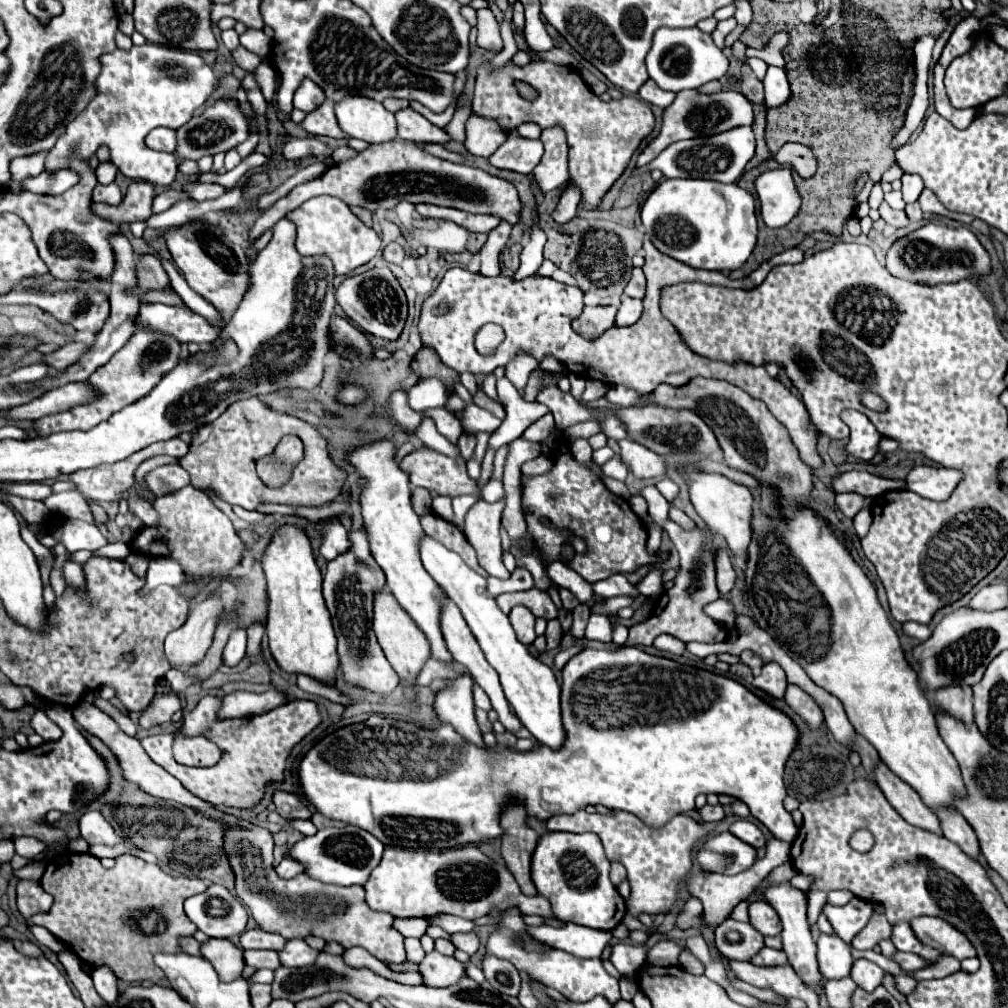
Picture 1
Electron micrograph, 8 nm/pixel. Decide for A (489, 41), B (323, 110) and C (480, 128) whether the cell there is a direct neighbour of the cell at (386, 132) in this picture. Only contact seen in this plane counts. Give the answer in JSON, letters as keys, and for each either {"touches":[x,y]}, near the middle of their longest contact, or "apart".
{"A":"apart","B":{"touches":[337,121]},"C":"apart"}

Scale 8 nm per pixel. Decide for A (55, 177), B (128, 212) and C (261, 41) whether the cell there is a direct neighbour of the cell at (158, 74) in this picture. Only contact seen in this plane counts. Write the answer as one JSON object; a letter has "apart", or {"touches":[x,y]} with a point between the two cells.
{"A":{"touches":[56,169]},"B":{"touches":[145,180]},"C":"apart"}

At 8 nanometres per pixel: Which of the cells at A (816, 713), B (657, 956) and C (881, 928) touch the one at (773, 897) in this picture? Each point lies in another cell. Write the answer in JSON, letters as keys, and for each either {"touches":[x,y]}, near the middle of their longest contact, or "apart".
{"A":"apart","B":"apart","C":"apart"}

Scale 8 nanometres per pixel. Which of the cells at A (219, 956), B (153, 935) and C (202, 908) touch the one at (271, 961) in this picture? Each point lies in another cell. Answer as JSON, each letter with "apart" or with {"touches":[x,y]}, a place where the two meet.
{"A":{"touches":[244,958]},"B":"apart","C":"apart"}

